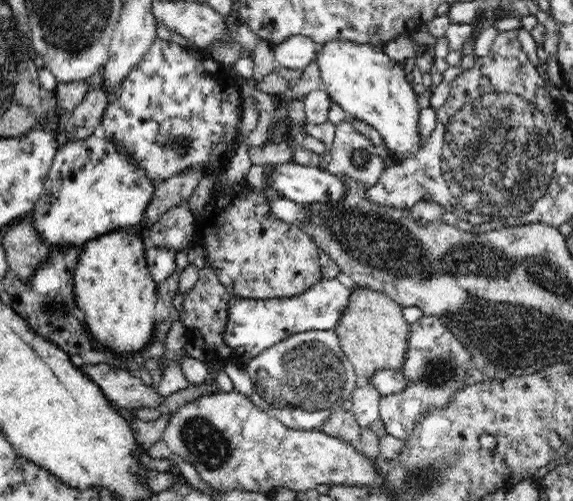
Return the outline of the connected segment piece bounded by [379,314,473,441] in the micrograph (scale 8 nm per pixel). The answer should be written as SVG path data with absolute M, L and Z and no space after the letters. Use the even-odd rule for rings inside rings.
M422 315L411 325L408 340L406 362L402 373L409 380L407 388L400 392L381 396L379 418L384 423L386 432L400 440L409 438L418 419L429 407L444 407L453 392L460 390L464 382L470 380L466 372L473 365L470 351L453 336L440 317Z

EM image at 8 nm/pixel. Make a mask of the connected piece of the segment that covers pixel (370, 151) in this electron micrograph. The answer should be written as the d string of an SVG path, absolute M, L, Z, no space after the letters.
M348 117L336 125L335 137L329 151L331 161L325 170L339 177L358 180L367 189L378 182L387 167L383 157L375 152L371 140L352 127Z

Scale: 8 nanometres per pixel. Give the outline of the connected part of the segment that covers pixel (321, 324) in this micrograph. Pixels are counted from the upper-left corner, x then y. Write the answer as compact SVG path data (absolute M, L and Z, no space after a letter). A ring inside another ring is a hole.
M337 278L315 282L310 289L290 298L241 300L230 297L228 301L227 329L224 343L235 351L231 361L238 366L248 364L263 350L276 345L279 341L310 330L334 330L350 306L350 298L356 290L340 283Z

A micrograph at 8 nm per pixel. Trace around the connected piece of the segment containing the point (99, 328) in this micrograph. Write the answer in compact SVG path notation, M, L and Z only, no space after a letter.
M129 229L116 230L115 233L89 240L82 246L80 260L73 276L75 301L83 313L86 329L90 330L90 334L100 346L112 350L118 356L142 352L147 348L146 344L150 344L150 340L155 337L154 305L158 299L157 282L147 268L146 246L147 242L140 240Z

